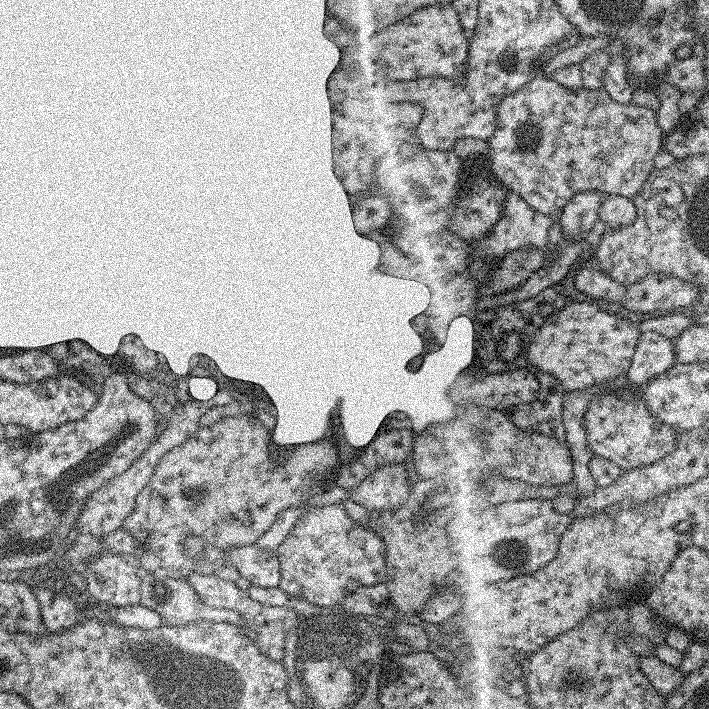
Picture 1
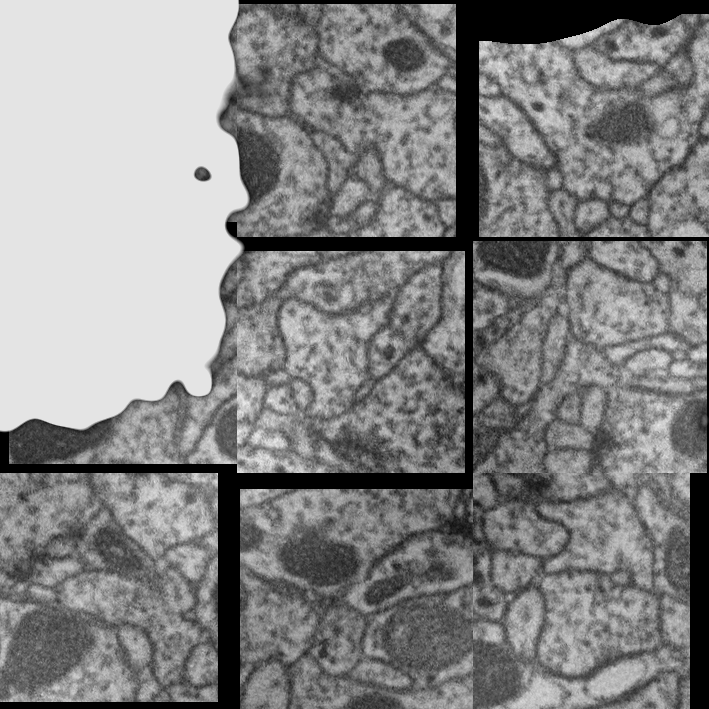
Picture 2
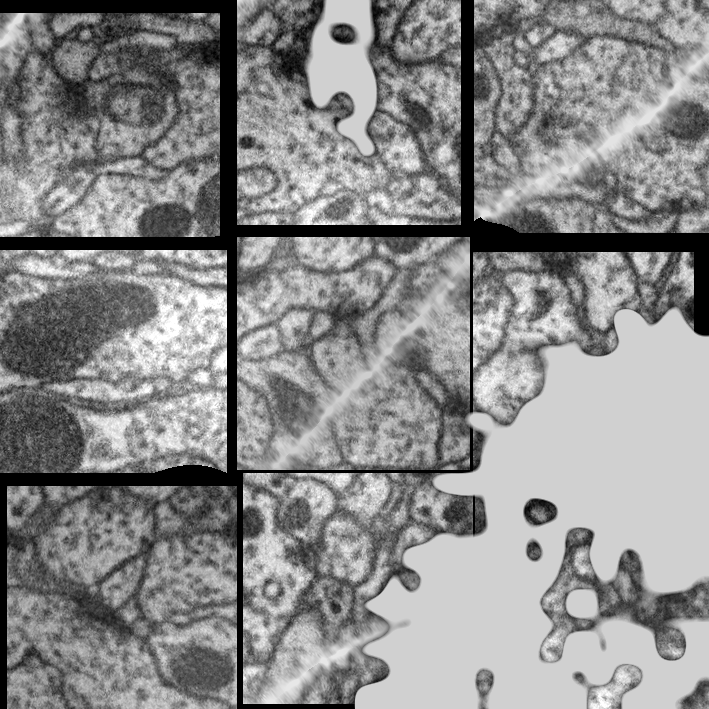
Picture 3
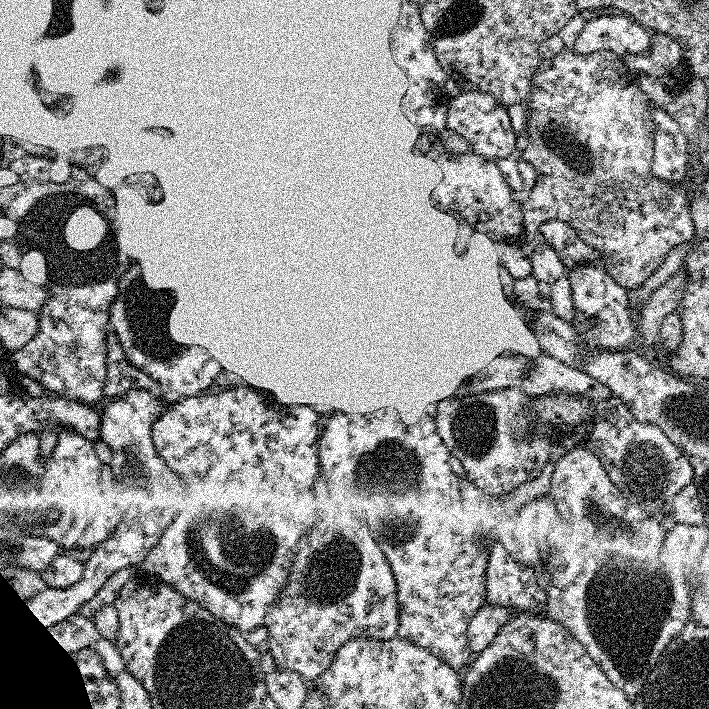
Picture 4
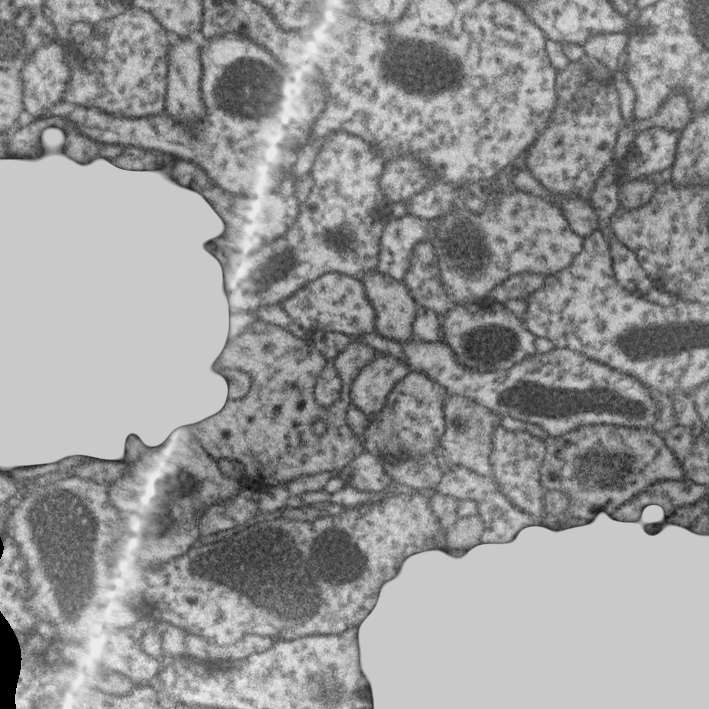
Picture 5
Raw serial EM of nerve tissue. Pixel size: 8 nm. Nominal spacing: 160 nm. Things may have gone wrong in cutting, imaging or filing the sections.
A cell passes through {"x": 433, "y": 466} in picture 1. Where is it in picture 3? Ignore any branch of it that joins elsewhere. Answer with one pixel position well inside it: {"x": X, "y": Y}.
{"x": 294, "y": 325}

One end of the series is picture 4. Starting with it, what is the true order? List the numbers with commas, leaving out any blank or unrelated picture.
4, 2, 5, 3, 1

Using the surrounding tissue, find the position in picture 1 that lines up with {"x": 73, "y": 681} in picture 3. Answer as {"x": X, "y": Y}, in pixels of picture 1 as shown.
{"x": 652, "y": 569}

